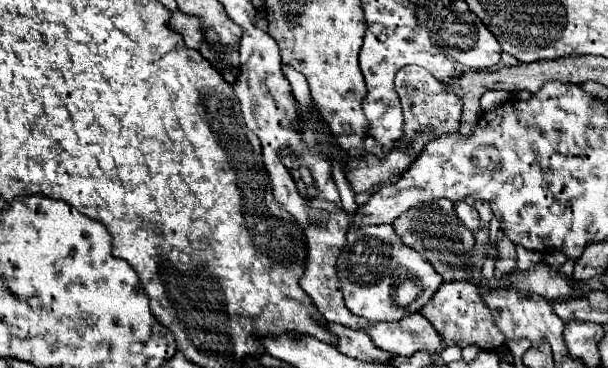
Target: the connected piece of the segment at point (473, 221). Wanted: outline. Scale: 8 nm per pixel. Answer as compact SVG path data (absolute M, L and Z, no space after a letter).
M459 201L459 203L455 203L453 207L455 207L457 217L461 219L461 223L463 223L467 229L473 229L473 231L475 231L475 229L479 227L479 215L477 215L475 207L467 205L465 201Z

